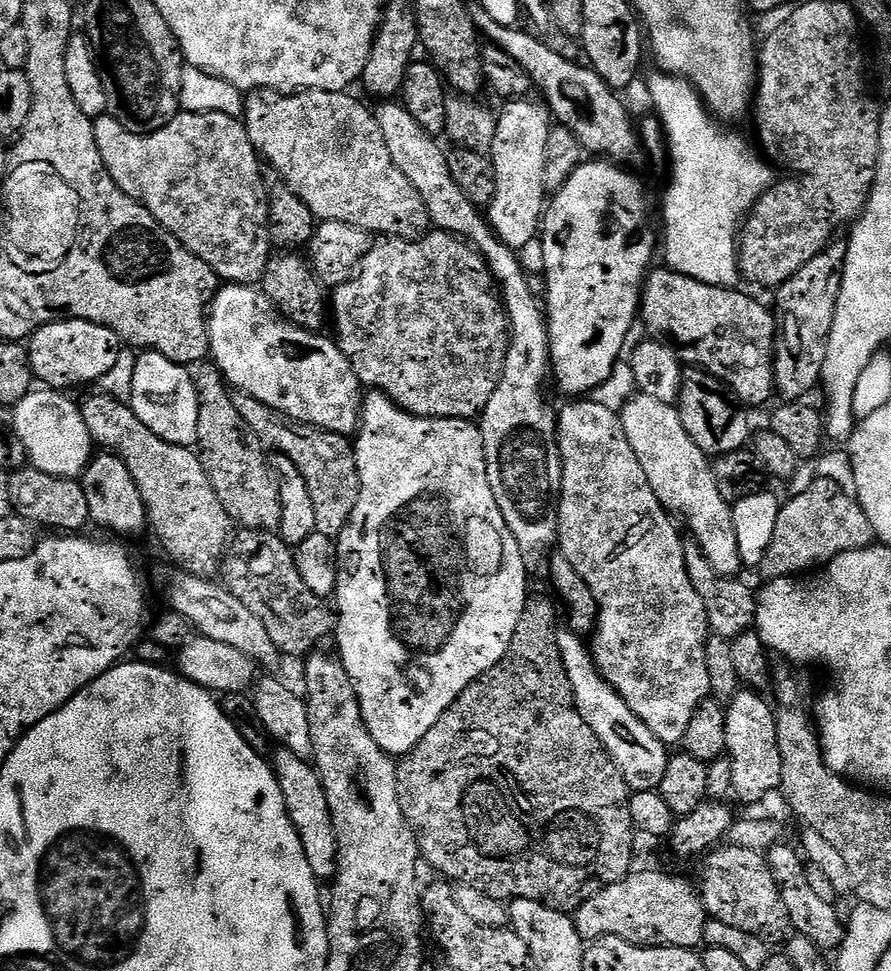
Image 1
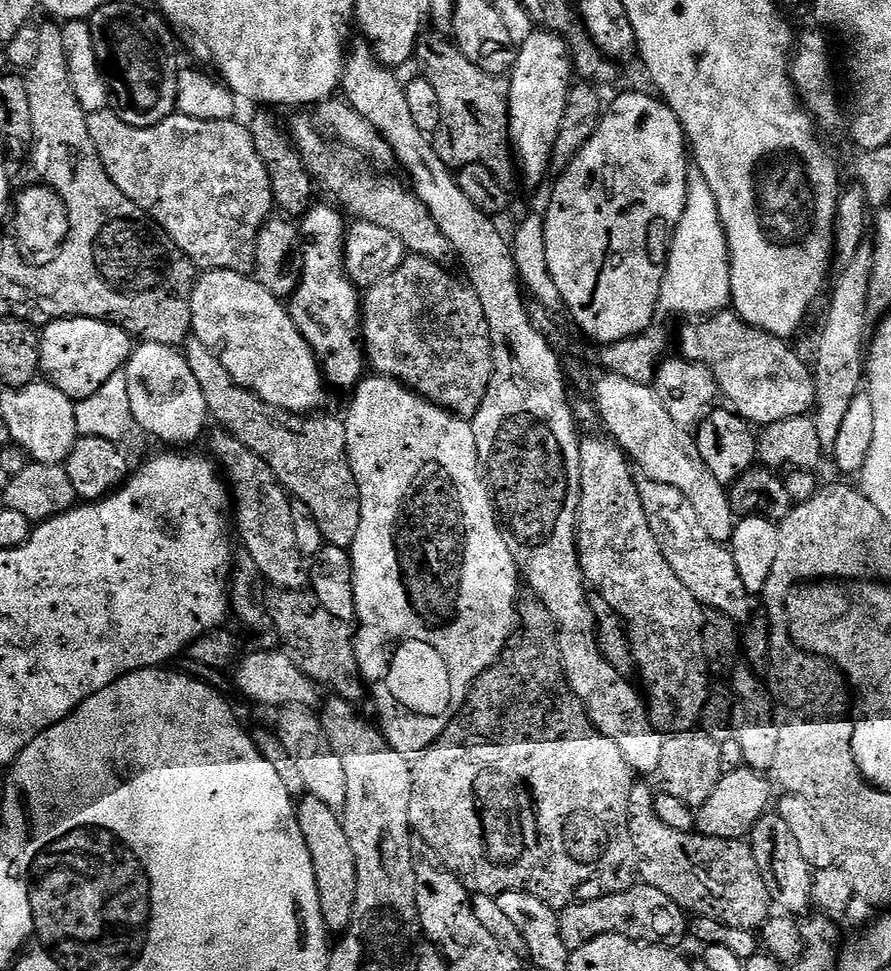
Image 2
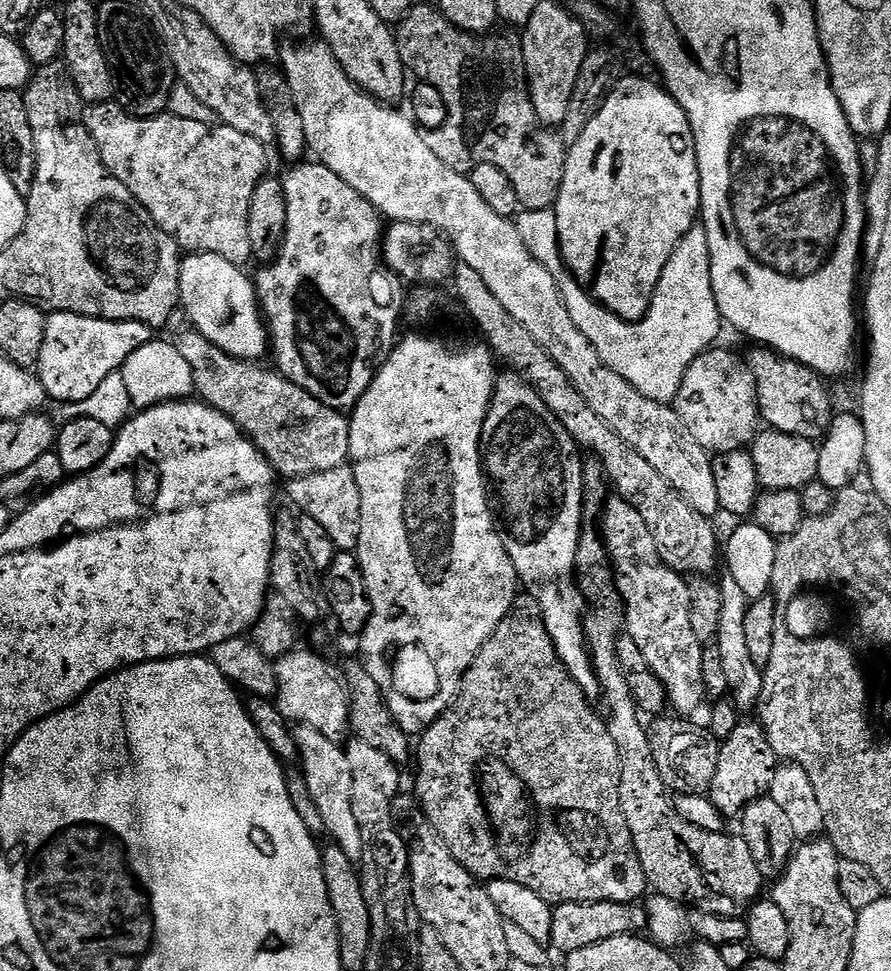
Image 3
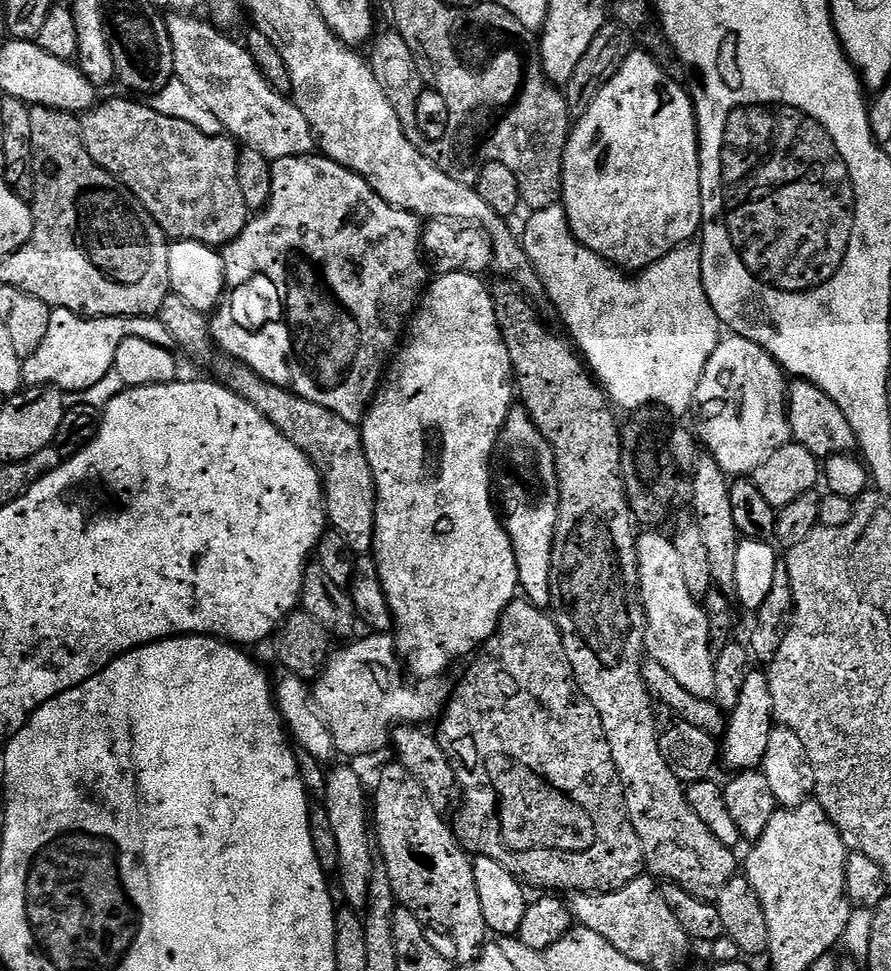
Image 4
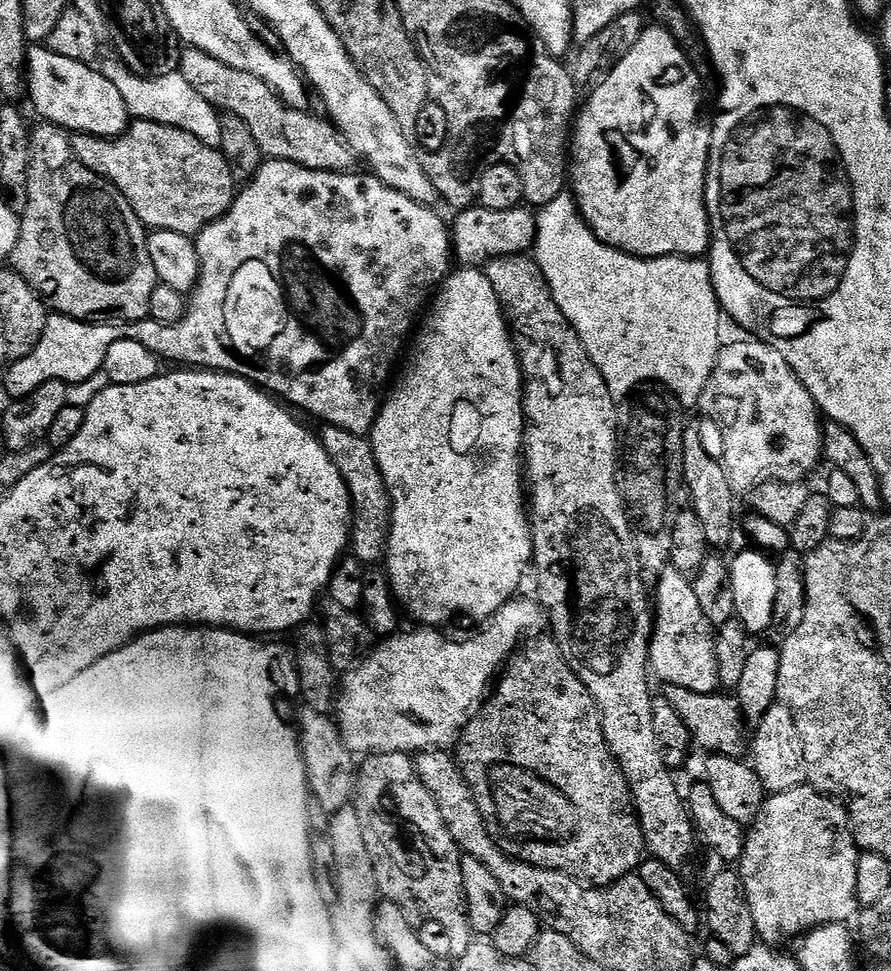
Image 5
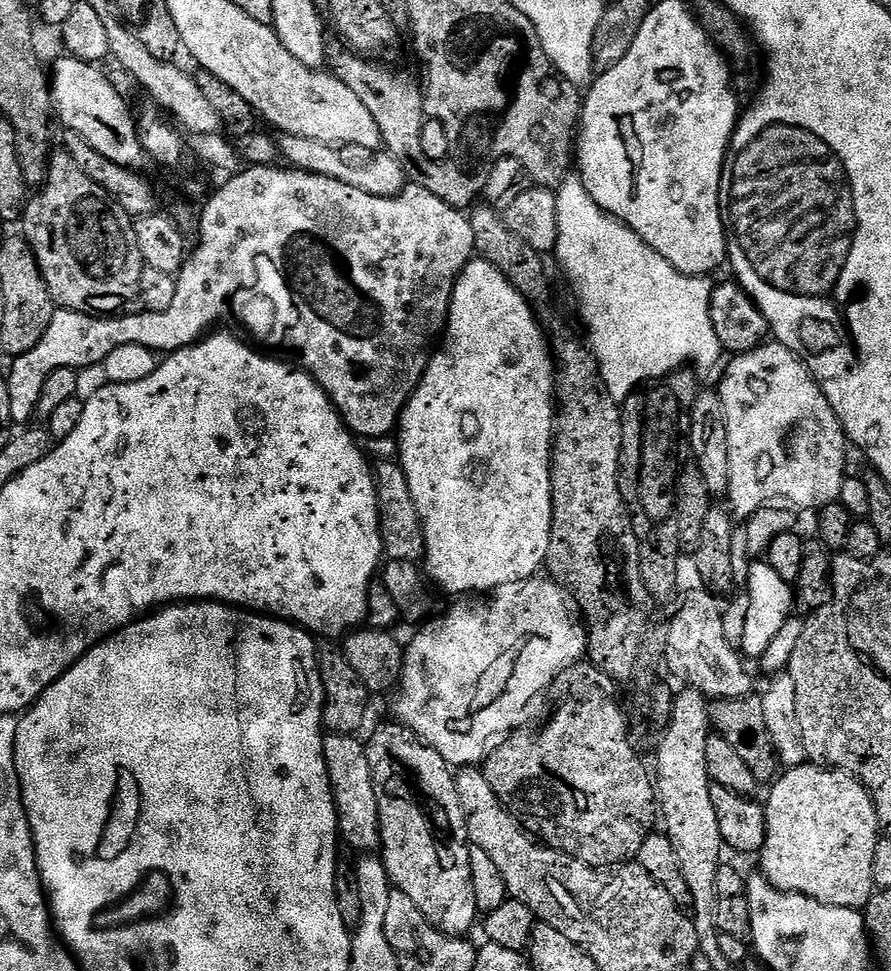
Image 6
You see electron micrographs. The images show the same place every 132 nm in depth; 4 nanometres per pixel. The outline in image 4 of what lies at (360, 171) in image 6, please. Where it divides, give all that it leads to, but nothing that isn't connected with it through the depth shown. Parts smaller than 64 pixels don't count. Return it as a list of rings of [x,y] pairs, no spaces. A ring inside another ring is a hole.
[[[172,14],[167,17],[168,33],[174,50],[175,79],[180,80],[222,122],[229,137],[258,150],[268,160],[309,155],[317,147],[306,114],[285,93],[279,92],[265,78],[250,58],[243,43],[235,44],[212,24],[198,20],[194,14]]]

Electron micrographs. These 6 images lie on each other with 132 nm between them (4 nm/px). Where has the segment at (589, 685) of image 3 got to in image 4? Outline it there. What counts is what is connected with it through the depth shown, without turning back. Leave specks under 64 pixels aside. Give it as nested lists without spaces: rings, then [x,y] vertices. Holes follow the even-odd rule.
[[[522,406],[513,407],[504,429],[500,431],[498,464],[499,460],[504,472],[495,473],[494,484],[498,489],[502,523],[512,539],[512,549],[520,571],[520,588],[533,604],[544,606],[547,605],[548,595],[551,597],[554,592],[552,547],[560,513],[560,487],[554,450],[532,421],[532,415]]]

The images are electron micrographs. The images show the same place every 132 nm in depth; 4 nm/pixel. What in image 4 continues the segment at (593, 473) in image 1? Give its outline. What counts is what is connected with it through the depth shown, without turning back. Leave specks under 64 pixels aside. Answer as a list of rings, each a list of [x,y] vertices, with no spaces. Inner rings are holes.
[[[644,530],[636,541],[636,565],[640,575],[640,597],[644,600],[644,642],[651,659],[662,662],[670,675],[690,694],[703,700],[715,697],[713,649],[709,648],[710,626],[705,605],[686,586],[678,550],[660,530]]]

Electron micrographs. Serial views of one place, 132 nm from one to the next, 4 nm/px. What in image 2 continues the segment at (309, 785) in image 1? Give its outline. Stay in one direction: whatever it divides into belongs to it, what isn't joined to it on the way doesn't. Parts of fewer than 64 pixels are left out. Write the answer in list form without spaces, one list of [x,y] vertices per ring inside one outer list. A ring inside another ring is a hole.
[[[304,794],[301,797],[301,800],[298,800],[298,803],[295,805],[296,821],[298,822],[298,830],[302,830],[302,838],[306,838],[306,850],[310,850],[310,862],[314,862],[314,882],[318,882],[318,906],[322,906],[322,918],[324,919],[324,924],[328,927],[329,933],[343,934],[354,918],[354,902],[358,898],[358,866],[354,862],[354,850],[350,847],[350,838],[346,838],[344,821],[337,814],[337,811],[326,806],[324,802],[318,802],[318,798],[313,796]]]

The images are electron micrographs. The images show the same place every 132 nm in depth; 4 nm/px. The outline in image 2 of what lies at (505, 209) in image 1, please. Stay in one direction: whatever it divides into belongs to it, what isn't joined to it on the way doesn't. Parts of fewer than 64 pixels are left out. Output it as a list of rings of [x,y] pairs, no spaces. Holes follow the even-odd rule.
[[[532,30],[525,40],[519,41],[516,49],[516,61],[512,67],[510,75],[507,77],[508,81],[508,139],[512,141],[512,151],[514,153],[514,159],[518,165],[519,175],[529,184],[530,187],[536,188],[544,180],[544,175],[549,175],[552,167],[552,155],[554,154],[554,141],[558,139],[558,130],[562,130],[562,114],[566,114],[566,98],[568,97],[568,89],[574,80],[574,69],[572,62],[568,54],[568,47],[564,41],[563,35],[549,32],[547,30]]]

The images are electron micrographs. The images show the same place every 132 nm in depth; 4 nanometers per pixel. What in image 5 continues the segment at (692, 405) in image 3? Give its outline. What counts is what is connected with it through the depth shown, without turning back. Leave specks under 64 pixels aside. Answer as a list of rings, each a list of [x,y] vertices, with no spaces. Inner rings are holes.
[[[755,338],[744,339],[748,340],[729,348],[728,345],[721,347],[699,402],[705,414],[724,431],[722,459],[733,488],[740,494],[759,489],[775,468],[801,468],[808,472],[822,460],[822,420],[812,395],[771,344]]]

